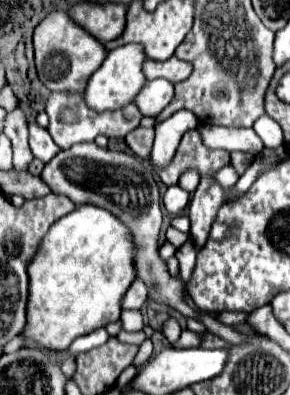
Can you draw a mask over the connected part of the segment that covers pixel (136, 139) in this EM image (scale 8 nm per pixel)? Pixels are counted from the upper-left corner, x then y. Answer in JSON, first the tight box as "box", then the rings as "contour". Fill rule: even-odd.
{"box":[126,128,154,158],"contour":[[[136,128],[126,136],[126,144],[130,146],[130,150],[140,156],[146,158],[152,150],[152,142],[154,142],[154,128]]]}

